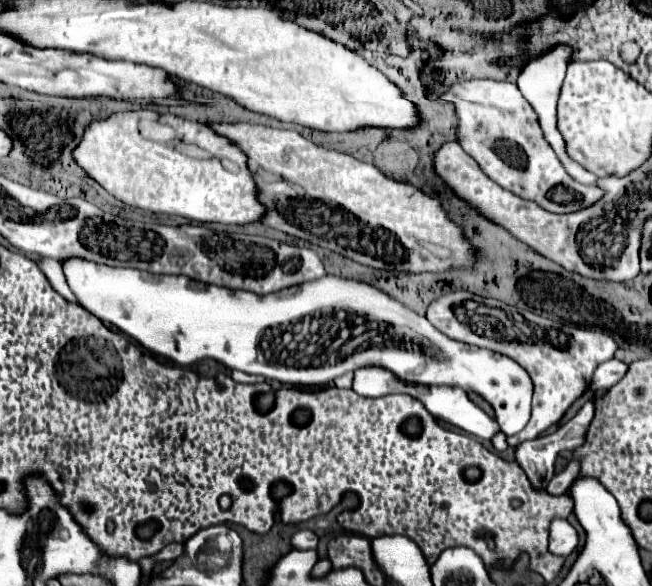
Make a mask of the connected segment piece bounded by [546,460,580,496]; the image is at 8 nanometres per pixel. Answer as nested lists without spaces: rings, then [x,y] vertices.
[[[577,460],[569,461],[567,467],[560,473],[555,473],[546,490],[554,496],[564,494],[572,481],[577,477],[580,463]]]

